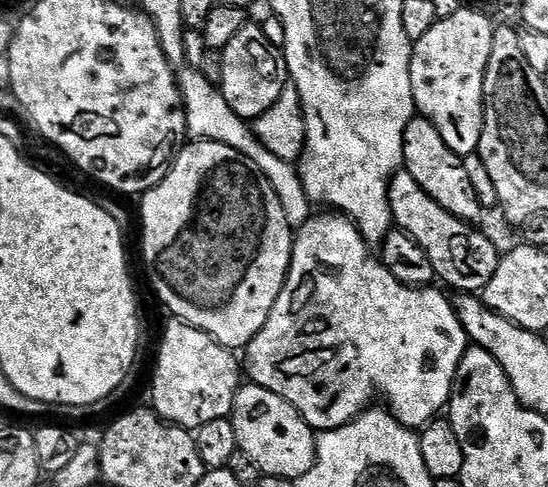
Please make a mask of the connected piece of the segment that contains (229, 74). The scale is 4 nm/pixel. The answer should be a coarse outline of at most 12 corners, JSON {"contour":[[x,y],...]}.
{"contour":[[246,23],[221,52],[221,93],[242,118],[286,89],[282,49]]}

